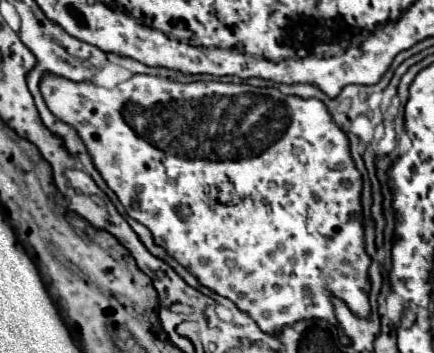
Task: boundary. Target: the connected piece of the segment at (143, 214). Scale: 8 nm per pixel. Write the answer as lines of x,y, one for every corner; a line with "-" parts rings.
45,75
43,81
41,81
41,93
43,93
43,99
45,99
47,107
51,109
51,113
53,113
57,119
61,119
61,121
65,121
65,123
69,123
71,127
77,129
79,137
83,139
83,143
85,143
85,147
87,147
87,151
89,151
89,155
91,155
91,159
93,159
93,163
95,163
95,167
97,167
99,173
103,175
105,183
117,193
121,205
123,205
125,211
127,211
127,215
133,217
133,219
137,219
139,223
143,223
143,225
153,233
155,243
161,245
161,247
165,247
165,249
169,251
169,255
173,255
183,267
187,267
187,269
189,269
189,271
191,271
205,287
209,287
211,291
215,291
215,293
219,293
219,295
231,299
241,311
247,311
247,313
251,315
251,319
253,319
265,333
275,333
275,331
279,331
279,329
285,327
285,325
291,325
291,323
301,321
301,319
311,319
311,317
319,317
319,319
327,319
327,321
335,323
335,313
333,313
333,305
331,305
331,295
343,299
343,301
347,303
347,307
349,307
355,315
359,315
359,317
367,317
367,315
369,315
369,301
367,301
369,279
367,279
367,269
369,269
369,265
371,265
371,259
367,257
365,245
363,245
363,225
361,225
363,215
361,215
361,203
359,203
361,185
363,185
363,183
361,183
361,173
355,169
355,163
353,163
353,159
351,159
351,155
349,155
349,141
347,141
347,135
333,123
333,119
331,119
327,107
325,107
319,99
287,97
287,95
281,95
275,87
251,87
251,85
245,85
245,83
239,83
239,85
237,85
237,83
221,83
221,81
177,83
177,81
161,79
161,77
153,77
153,75
133,75
129,81
119,83
115,89
103,89
103,87
95,85
95,83
85,83
85,81
73,83
73,81
63,79
63,77

